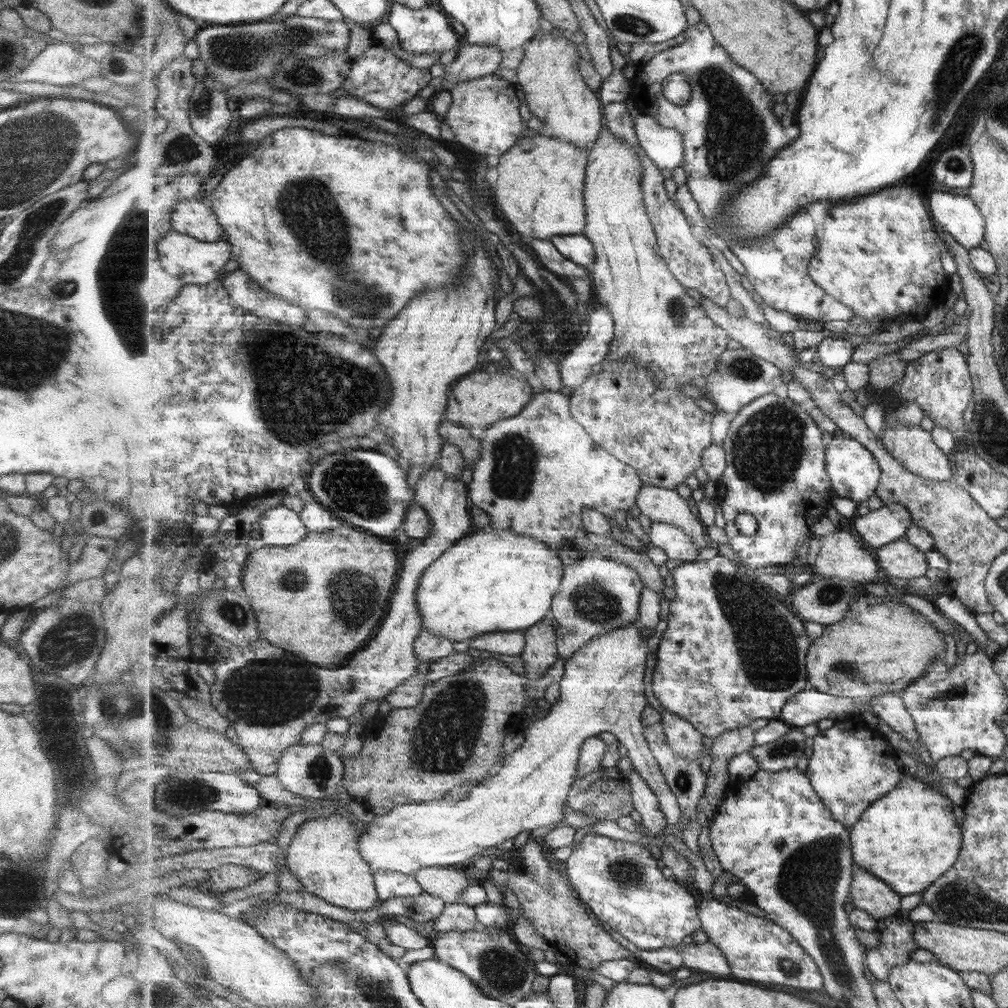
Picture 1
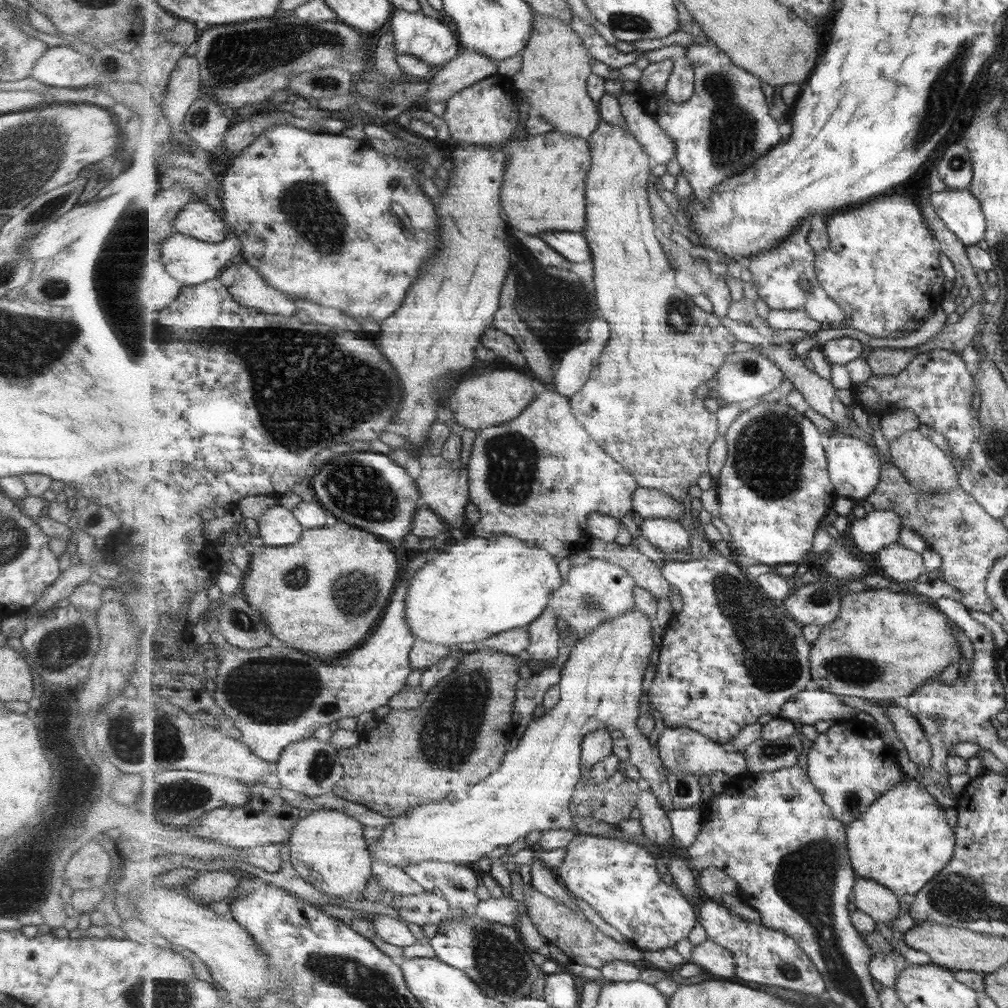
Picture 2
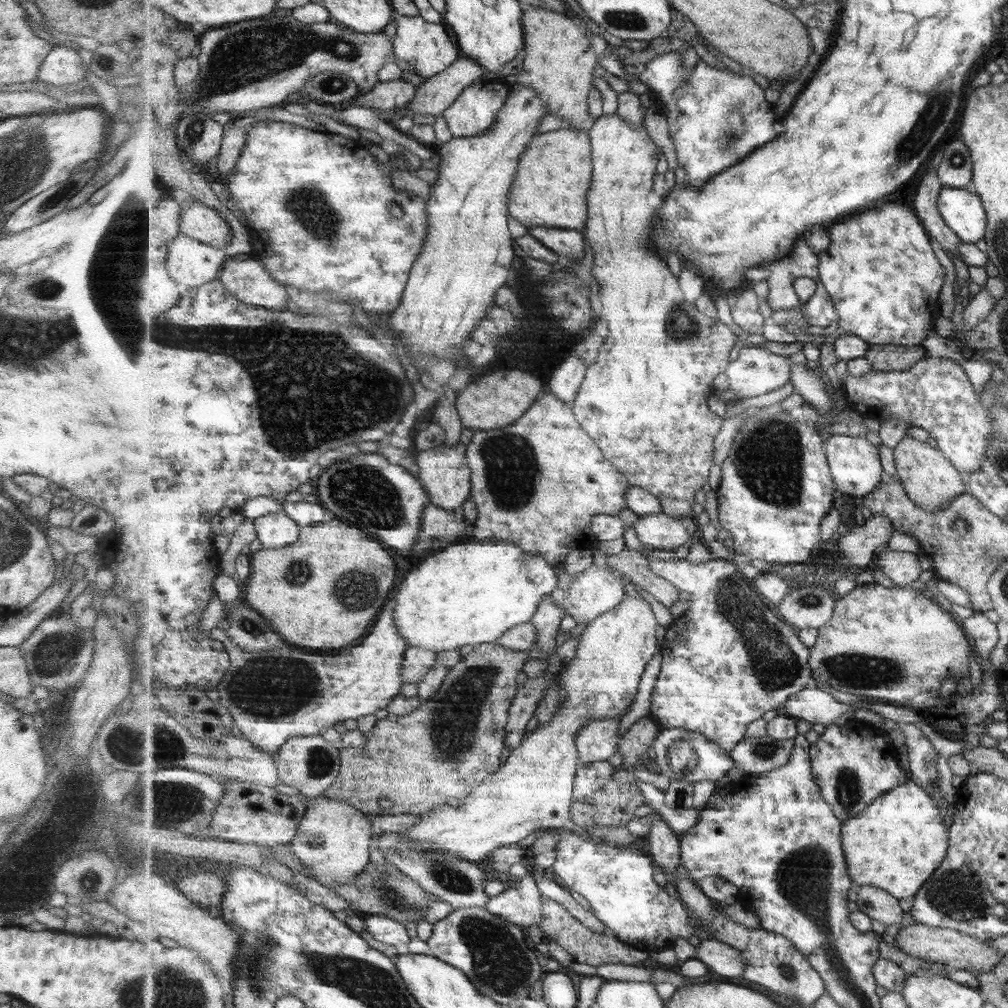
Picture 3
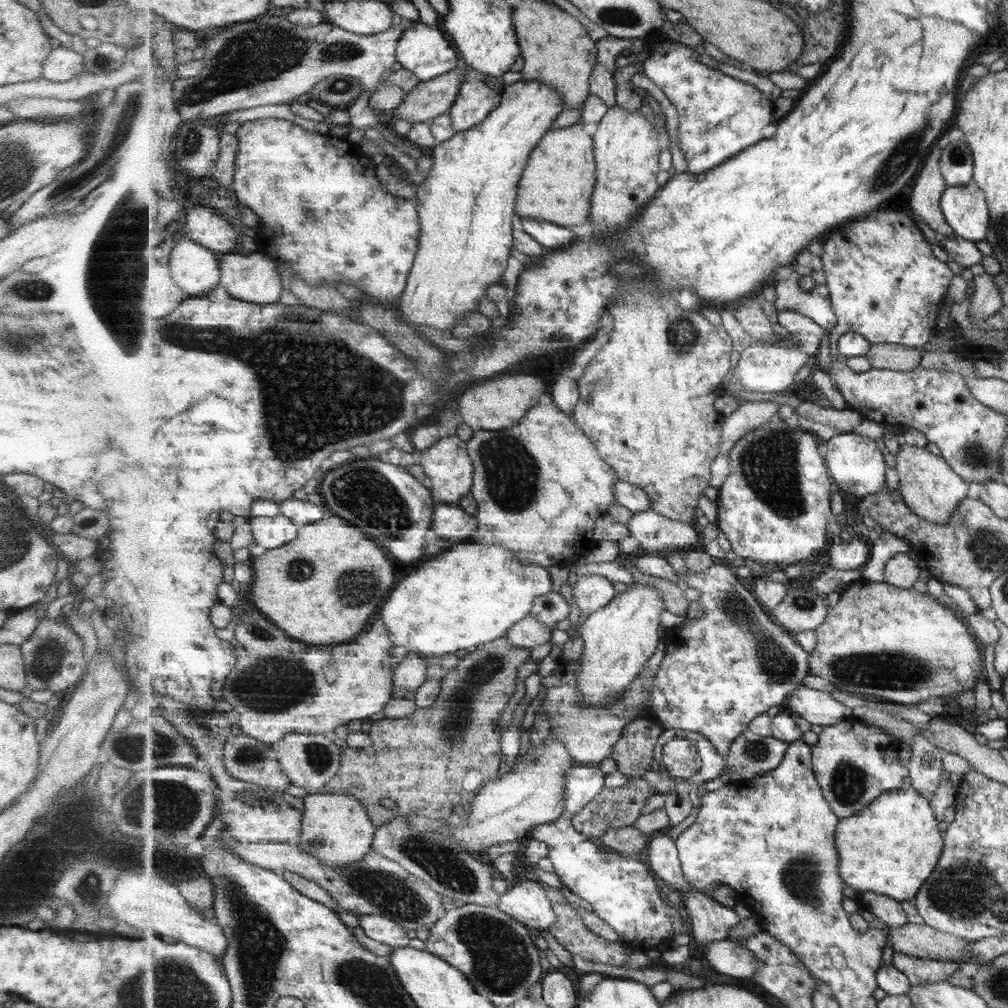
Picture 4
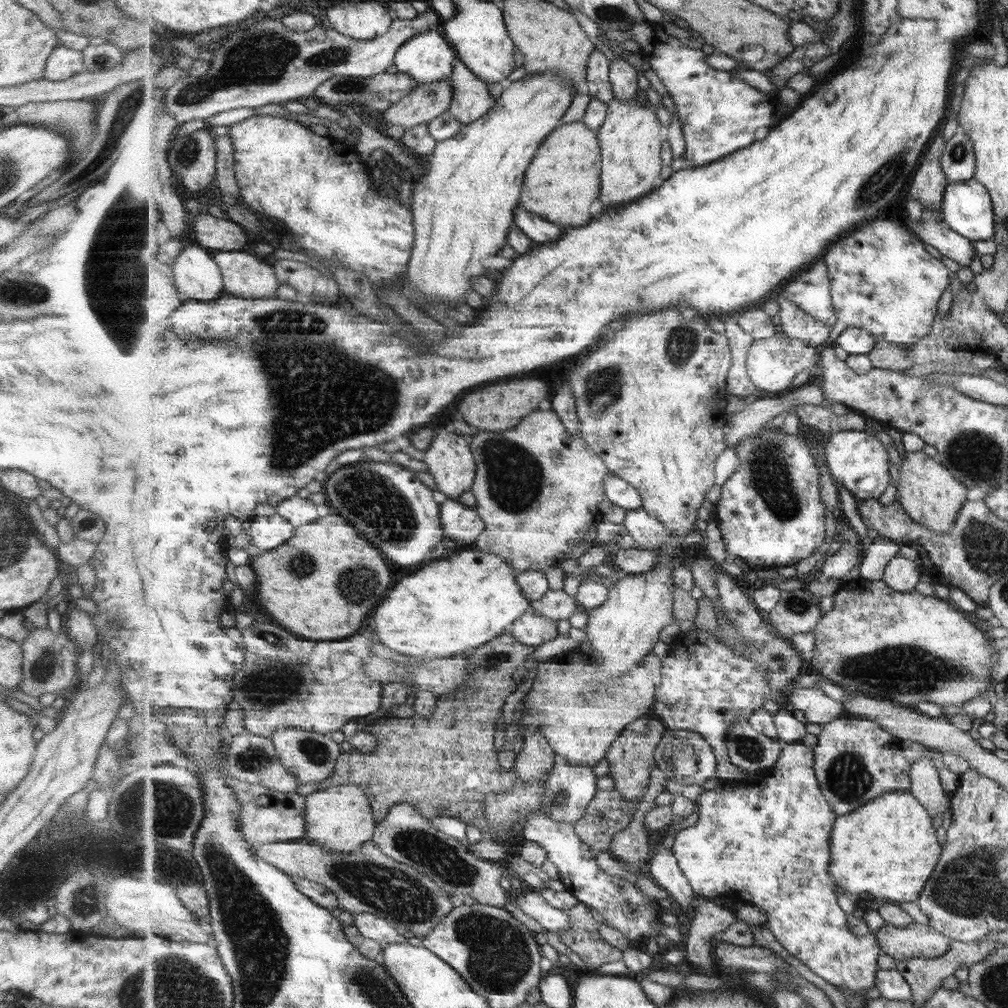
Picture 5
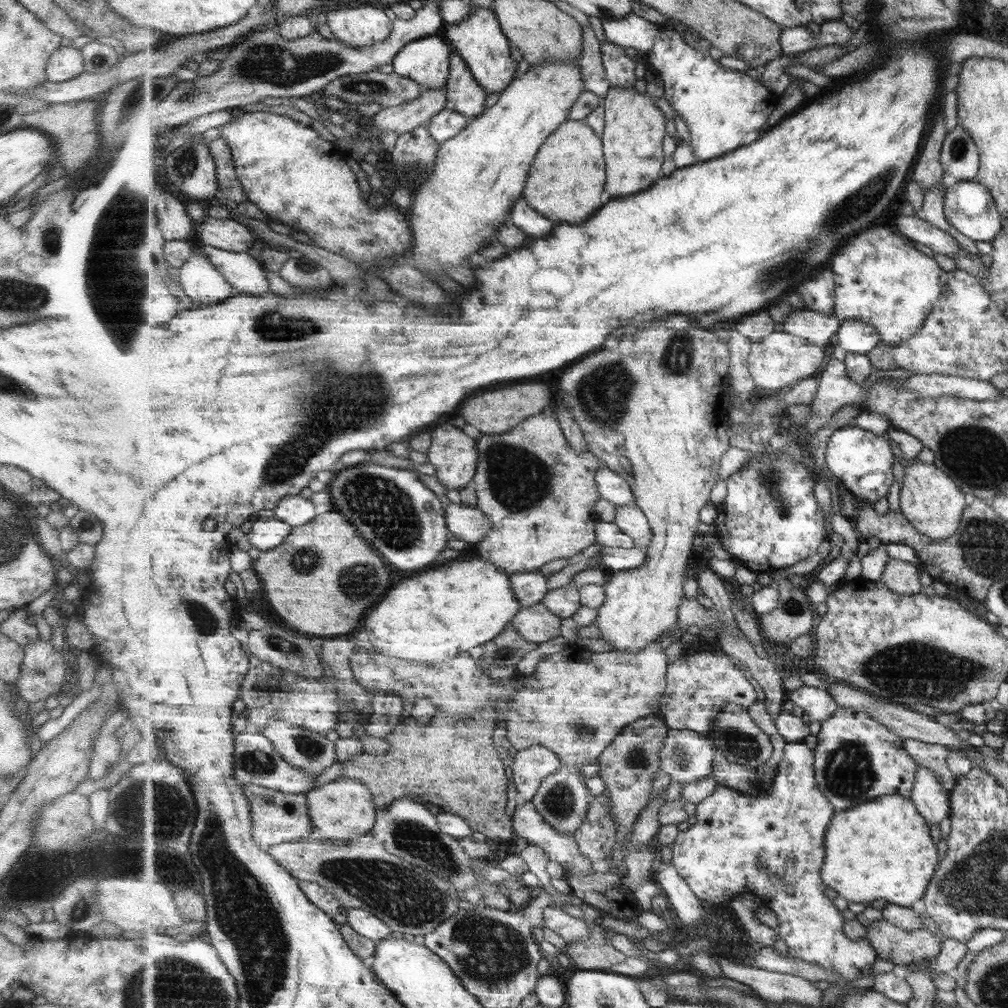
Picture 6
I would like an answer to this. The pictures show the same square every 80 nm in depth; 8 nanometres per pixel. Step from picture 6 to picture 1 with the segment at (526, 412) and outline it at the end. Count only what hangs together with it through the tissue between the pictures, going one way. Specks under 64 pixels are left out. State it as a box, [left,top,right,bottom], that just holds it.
[446,369,537,432]

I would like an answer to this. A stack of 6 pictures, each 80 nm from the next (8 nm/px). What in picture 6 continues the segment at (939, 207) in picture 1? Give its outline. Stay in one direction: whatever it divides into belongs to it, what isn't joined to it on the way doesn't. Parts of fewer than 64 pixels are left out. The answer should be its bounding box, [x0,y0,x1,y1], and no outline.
[945,180,1003,243]

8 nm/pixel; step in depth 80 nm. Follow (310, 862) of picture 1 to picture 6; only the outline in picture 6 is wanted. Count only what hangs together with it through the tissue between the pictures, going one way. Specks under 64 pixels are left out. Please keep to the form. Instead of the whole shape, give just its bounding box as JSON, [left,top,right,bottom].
[306,777,378,841]

